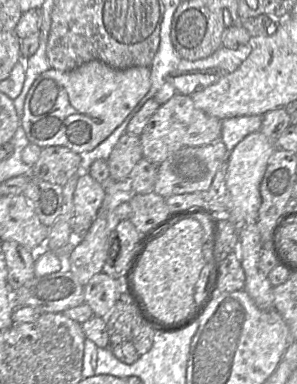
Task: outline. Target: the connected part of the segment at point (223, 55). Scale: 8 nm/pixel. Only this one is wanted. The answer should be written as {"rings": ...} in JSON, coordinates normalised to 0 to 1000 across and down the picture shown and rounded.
{"rings":[[[852,99],[798,128],[768,128],[744,120],[707,146],[670,156],[609,154],[593,182],[721,180],[788,188],[848,133]]]}

